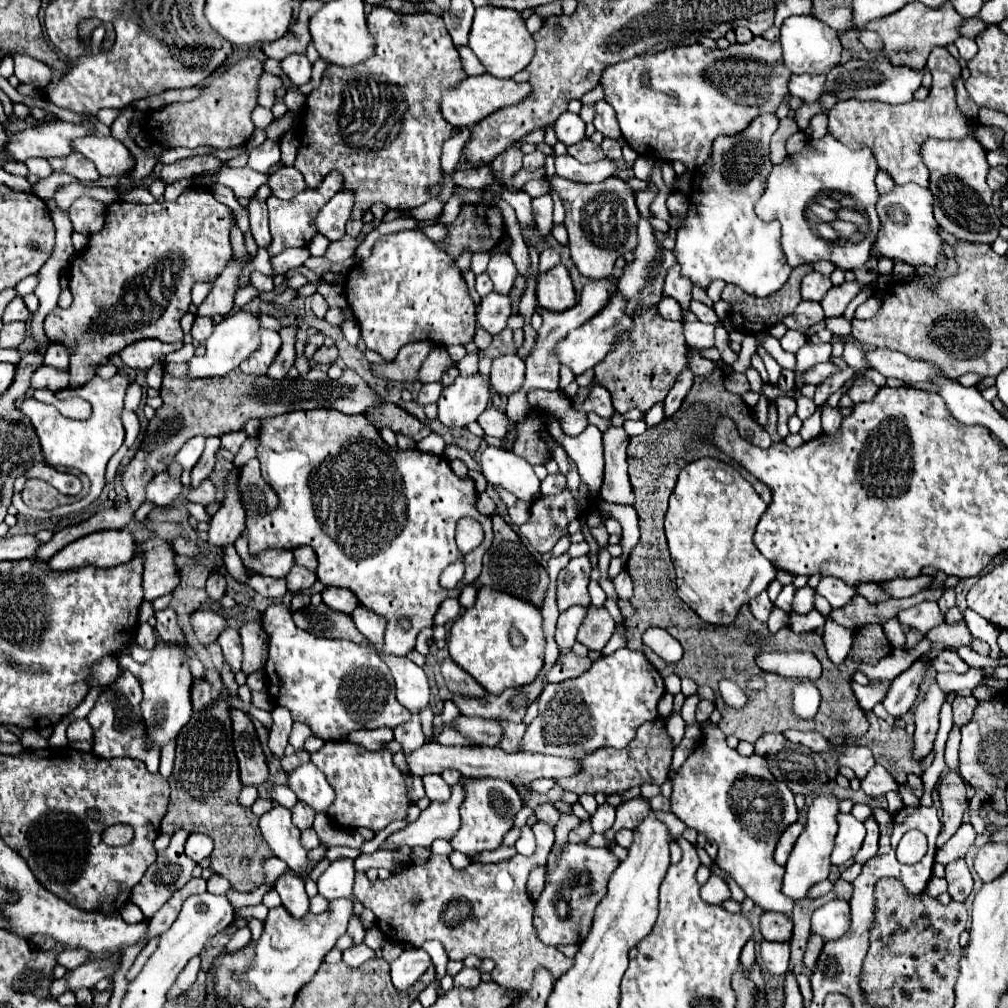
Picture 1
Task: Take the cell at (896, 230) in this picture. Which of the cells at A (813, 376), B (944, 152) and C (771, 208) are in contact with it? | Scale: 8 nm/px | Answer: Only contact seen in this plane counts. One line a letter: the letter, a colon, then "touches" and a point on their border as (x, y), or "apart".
A: apart
B: touches (932, 207)
C: touches (879, 220)

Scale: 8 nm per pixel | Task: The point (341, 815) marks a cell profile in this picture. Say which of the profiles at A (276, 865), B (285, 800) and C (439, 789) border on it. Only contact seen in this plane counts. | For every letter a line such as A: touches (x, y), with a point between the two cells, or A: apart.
A: apart
B: apart
C: apart

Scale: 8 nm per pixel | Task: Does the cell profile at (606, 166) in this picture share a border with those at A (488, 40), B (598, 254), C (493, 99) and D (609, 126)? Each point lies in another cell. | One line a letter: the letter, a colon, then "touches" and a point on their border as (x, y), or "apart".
A: apart
B: touches (583, 182)
C: apart
D: apart

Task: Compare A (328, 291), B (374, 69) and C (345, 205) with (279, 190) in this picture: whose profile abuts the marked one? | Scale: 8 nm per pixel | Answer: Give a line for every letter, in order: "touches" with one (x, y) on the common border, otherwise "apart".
A: apart
B: touches (301, 174)
C: apart

